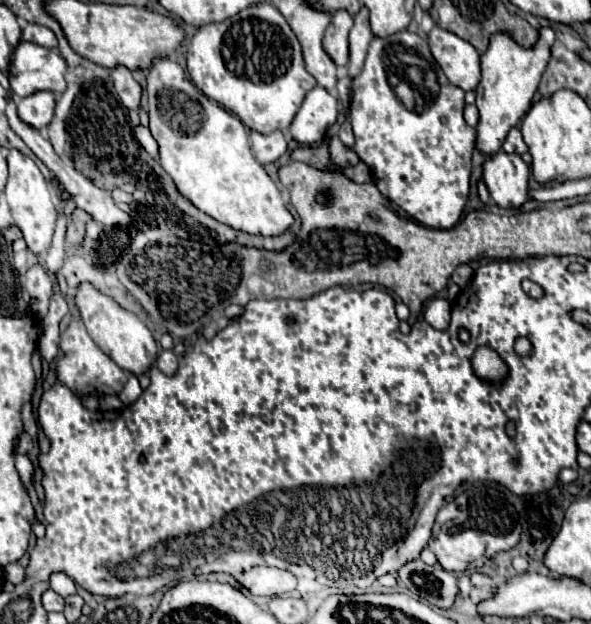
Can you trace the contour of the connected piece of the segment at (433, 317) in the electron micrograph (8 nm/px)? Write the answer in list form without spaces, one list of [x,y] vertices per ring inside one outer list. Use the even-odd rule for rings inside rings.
[[[431,298],[425,306],[425,320],[437,328],[437,330],[445,330],[449,326],[449,312],[451,312],[451,304],[449,300],[443,300],[443,298]]]

